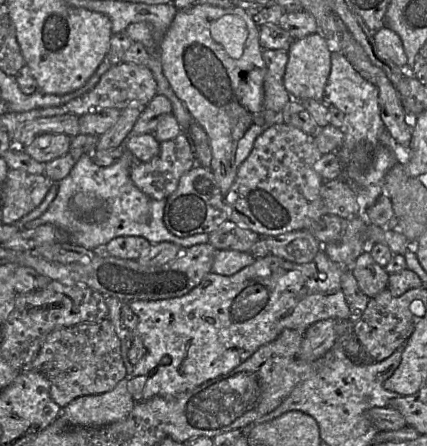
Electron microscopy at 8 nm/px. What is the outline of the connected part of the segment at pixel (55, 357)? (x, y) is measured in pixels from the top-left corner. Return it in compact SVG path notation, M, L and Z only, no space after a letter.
M109 319L52 331L29 367L48 379L51 397L61 408L80 396L106 393L128 375L120 339Z

